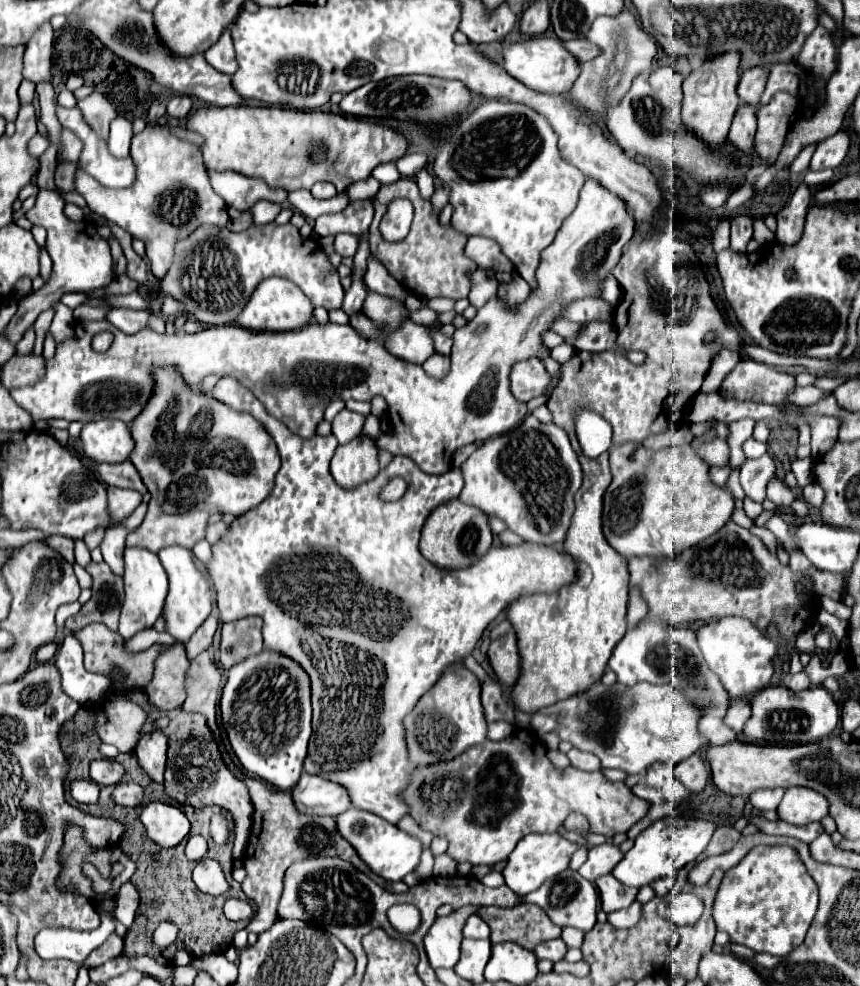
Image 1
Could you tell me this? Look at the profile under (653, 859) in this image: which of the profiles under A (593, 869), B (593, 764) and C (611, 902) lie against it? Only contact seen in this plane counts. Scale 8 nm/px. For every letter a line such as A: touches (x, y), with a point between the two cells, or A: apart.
A: touches (617, 863)
B: apart
C: touches (623, 883)

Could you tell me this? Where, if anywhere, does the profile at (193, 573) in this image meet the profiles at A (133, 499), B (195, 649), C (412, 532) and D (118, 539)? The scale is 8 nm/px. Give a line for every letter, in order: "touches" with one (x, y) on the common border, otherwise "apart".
A: apart
B: touches (199, 626)
C: touches (210, 585)
D: apart

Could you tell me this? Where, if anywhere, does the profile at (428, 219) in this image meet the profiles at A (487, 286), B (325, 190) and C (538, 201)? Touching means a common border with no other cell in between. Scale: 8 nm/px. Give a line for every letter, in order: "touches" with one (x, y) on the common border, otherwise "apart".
A: touches (470, 281)
B: apart
C: touches (457, 230)

